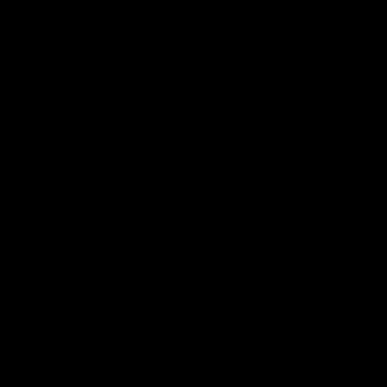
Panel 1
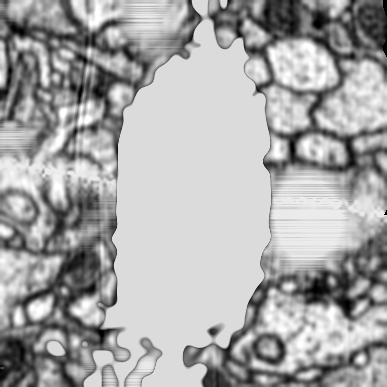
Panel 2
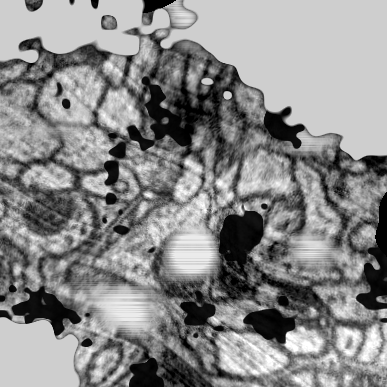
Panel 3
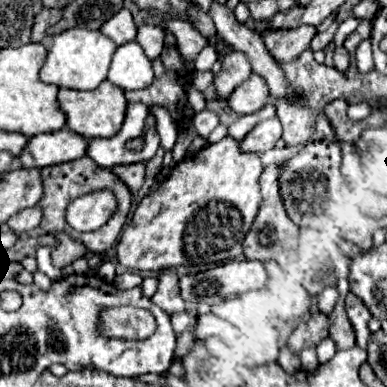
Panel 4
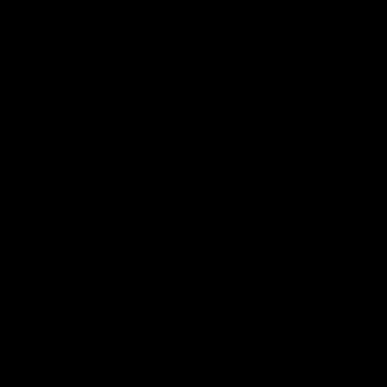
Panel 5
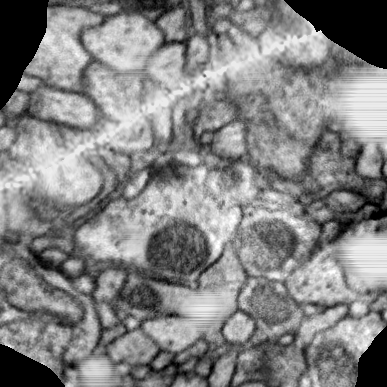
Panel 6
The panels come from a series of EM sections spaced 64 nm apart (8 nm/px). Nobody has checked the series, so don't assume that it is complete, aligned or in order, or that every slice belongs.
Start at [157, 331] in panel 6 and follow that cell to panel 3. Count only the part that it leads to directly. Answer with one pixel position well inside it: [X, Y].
[243, 354]

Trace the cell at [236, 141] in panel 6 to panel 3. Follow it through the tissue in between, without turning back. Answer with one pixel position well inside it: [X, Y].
[255, 106]

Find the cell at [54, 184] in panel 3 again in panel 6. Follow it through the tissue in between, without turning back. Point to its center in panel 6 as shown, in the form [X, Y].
[54, 105]

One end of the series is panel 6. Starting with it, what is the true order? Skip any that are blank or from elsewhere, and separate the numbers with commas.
6, 4, 2, 3

